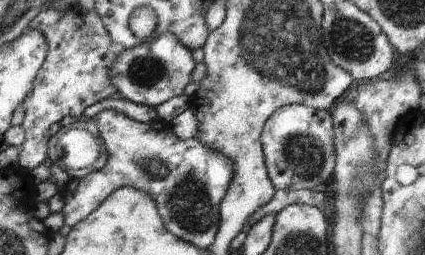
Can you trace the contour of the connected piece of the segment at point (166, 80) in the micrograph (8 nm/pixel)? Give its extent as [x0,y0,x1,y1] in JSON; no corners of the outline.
[109,33,196,108]

